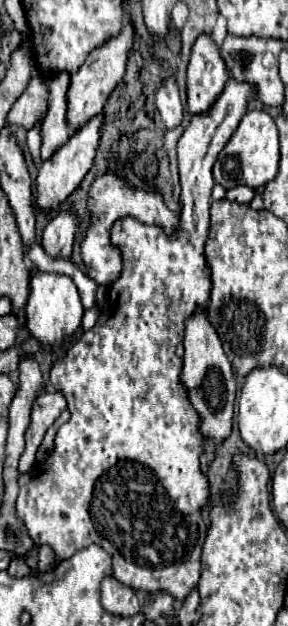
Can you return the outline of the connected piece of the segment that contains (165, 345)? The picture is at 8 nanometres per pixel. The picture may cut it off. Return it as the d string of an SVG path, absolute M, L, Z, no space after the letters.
M227 82L223 92L217 96L217 100L213 102L213 106L203 112L203 114L195 114L191 124L187 126L185 134L179 140L177 146L177 154L179 154L179 174L181 174L181 228L175 240L169 240L167 234L159 228L159 226L147 226L135 218L123 218L117 220L111 228L111 242L123 252L123 272L119 276L119 280L109 286L109 298L105 300L105 304L101 306L101 316L97 320L97 324L89 330L83 332L81 338L67 350L63 360L57 360L51 368L51 384L55 386L55 390L63 392L67 402L69 402L69 412L71 418L69 422L65 422L57 436L55 436L55 448L53 452L47 456L45 462L37 462L29 472L19 476L19 498L17 498L17 516L23 522L25 530L29 532L29 536L33 538L33 542L37 546L41 544L49 544L53 546L57 558L67 560L71 558L75 552L87 548L89 544L99 544L101 548L105 548L113 560L113 576L131 586L133 590L143 590L149 594L155 592L167 592L171 594L175 600L183 600L191 588L197 586L199 574L201 574L201 550L205 544L205 536L207 536L207 522L203 518L203 510L207 506L209 500L209 480L201 470L201 454L203 454L203 434L199 430L201 424L201 416L195 412L195 408L189 402L189 390L187 386L183 386L181 382L181 370L183 370L183 360L175 354L175 348L179 342L183 342L183 330L185 330L185 320L191 316L191 312L195 312L197 308L205 306L209 300L209 292L211 292L211 268L205 260L205 242L207 242L207 234L209 234L209 206L211 206L211 190L215 186L213 180L213 164L217 160L217 154L223 150L223 146L227 144L227 140L231 138L231 134L235 132L235 128L239 126L241 118L245 116L247 108L249 108L249 100L255 94L253 84L249 82Z

